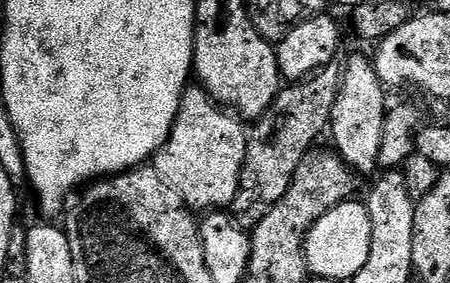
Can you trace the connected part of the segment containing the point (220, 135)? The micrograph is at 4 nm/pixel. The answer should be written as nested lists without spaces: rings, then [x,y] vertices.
[[[191,85],[184,91],[171,136],[166,145],[155,152],[153,166],[164,181],[173,185],[188,208],[199,213],[230,208],[237,197],[239,171],[243,168],[247,147],[248,132],[245,127],[243,131],[242,125],[234,114],[216,103],[202,86]]]

